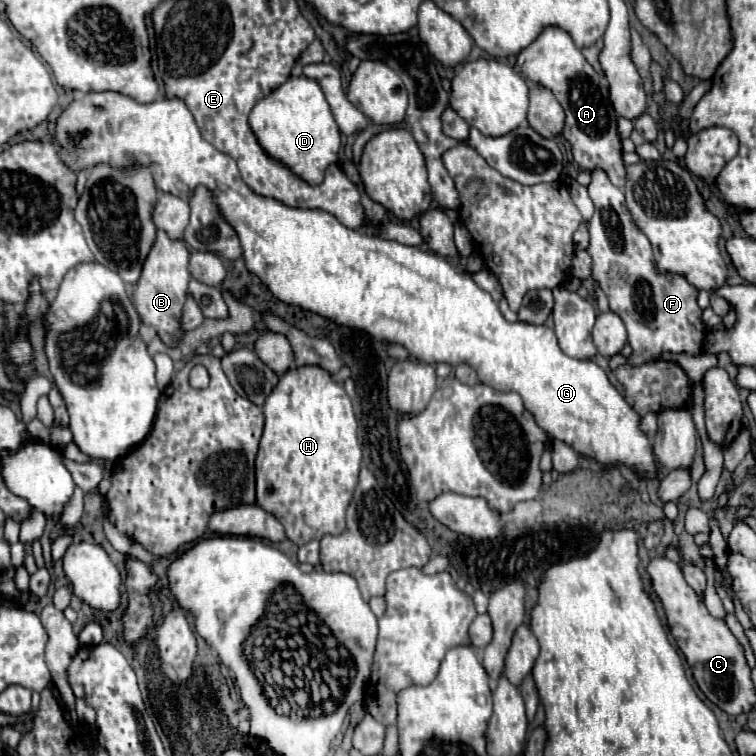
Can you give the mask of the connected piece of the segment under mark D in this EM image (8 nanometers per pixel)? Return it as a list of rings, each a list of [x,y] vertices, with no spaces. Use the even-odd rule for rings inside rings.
[[[292,76],[270,96],[262,98],[250,112],[250,126],[262,148],[266,148],[276,160],[282,160],[282,164],[302,176],[308,184],[320,184],[324,180],[324,170],[338,160],[342,146],[340,130],[320,84],[312,78]]]

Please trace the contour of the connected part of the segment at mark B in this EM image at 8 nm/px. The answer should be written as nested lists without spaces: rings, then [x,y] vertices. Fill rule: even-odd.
[[[158,230],[156,242],[144,262],[142,276],[134,288],[134,306],[142,318],[142,322],[152,326],[166,346],[176,346],[182,340],[180,318],[182,306],[186,300],[190,272],[188,272],[188,248],[182,240],[170,240],[166,232]]]

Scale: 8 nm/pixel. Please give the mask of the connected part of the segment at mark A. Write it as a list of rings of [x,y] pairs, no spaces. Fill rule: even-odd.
[[[546,26],[540,36],[516,56],[516,64],[528,80],[552,90],[556,100],[562,104],[566,112],[566,126],[562,134],[572,144],[572,156],[580,168],[588,172],[602,168],[610,182],[622,188],[626,184],[626,170],[622,162],[620,136],[616,132],[616,112],[608,96],[608,86],[602,84],[602,78],[586,62],[572,38],[558,26]]]

